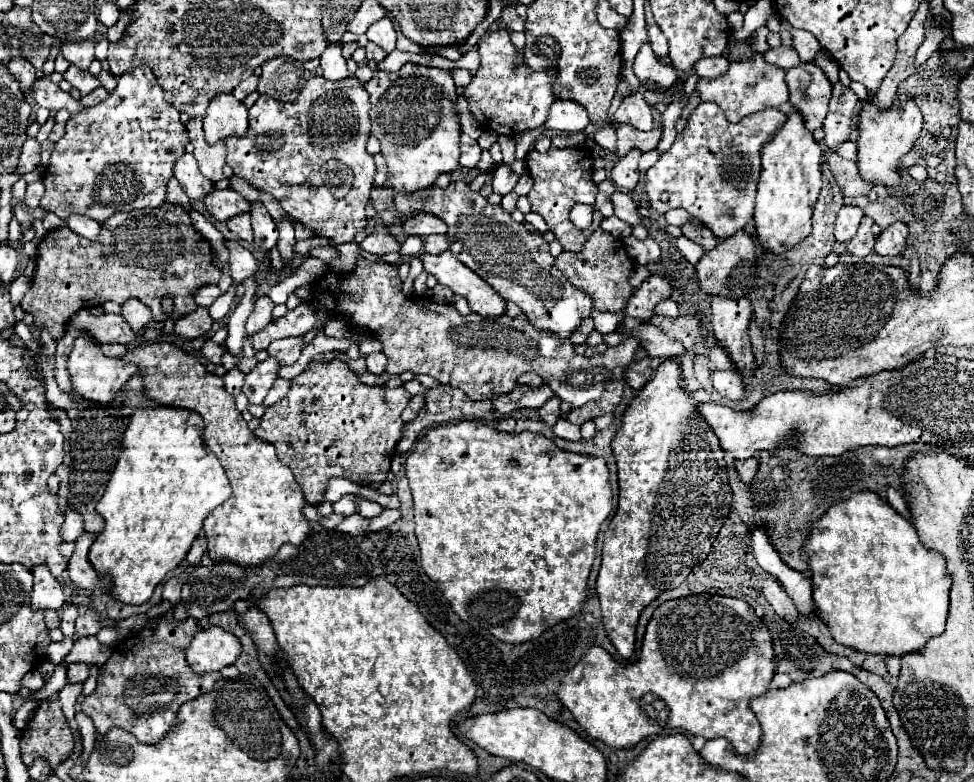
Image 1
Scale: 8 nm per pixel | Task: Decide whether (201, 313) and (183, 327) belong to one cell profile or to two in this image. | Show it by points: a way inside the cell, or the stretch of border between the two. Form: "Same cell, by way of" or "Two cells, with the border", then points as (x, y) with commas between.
Same cell, by way of (193, 323)

